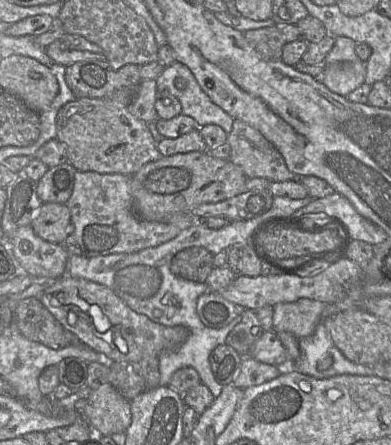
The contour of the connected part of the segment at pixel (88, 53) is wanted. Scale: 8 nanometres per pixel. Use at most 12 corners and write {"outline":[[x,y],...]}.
{"outline":[[64,34],[45,50],[65,67],[84,60],[106,60],[98,45]]}

